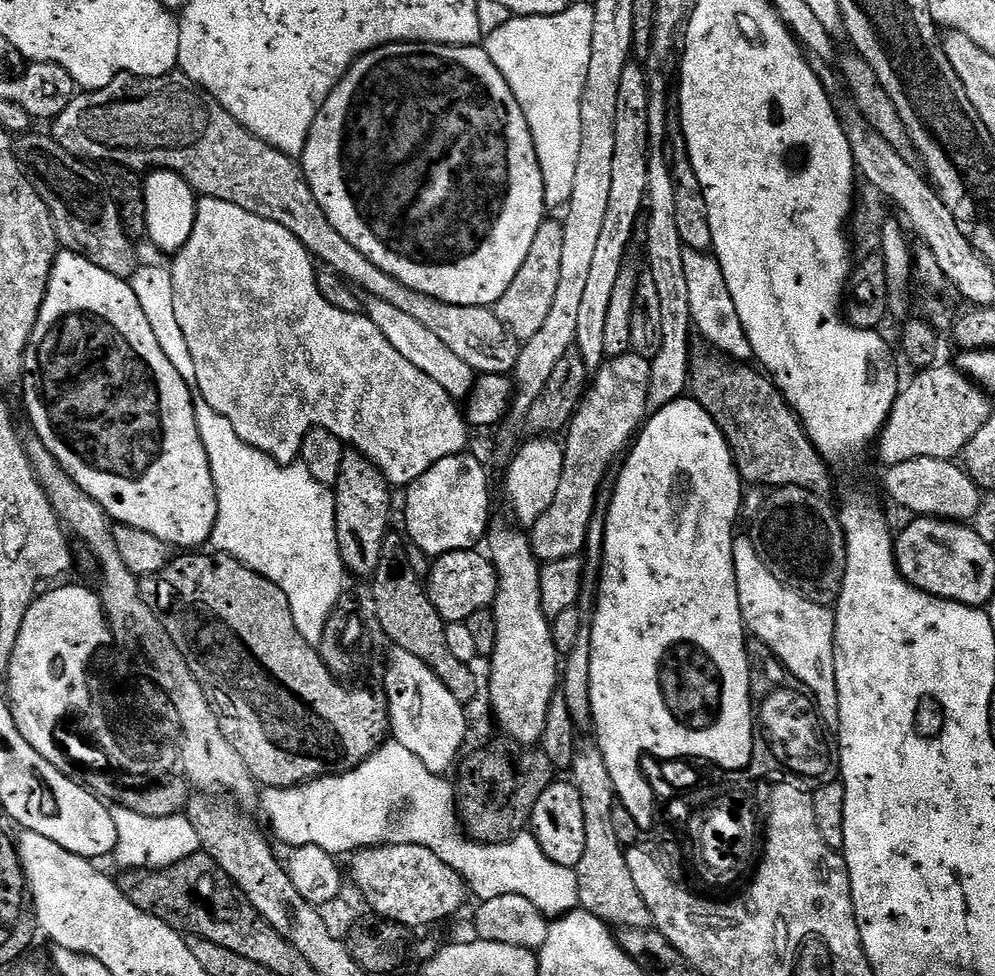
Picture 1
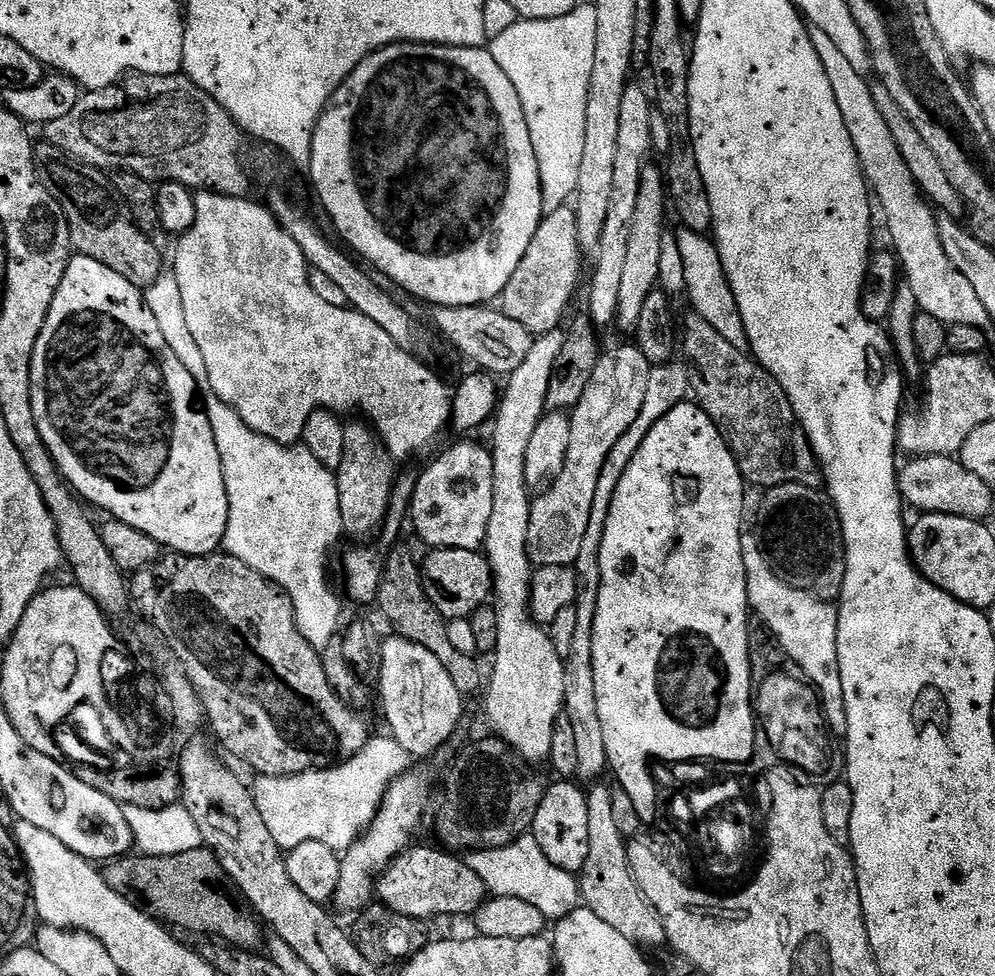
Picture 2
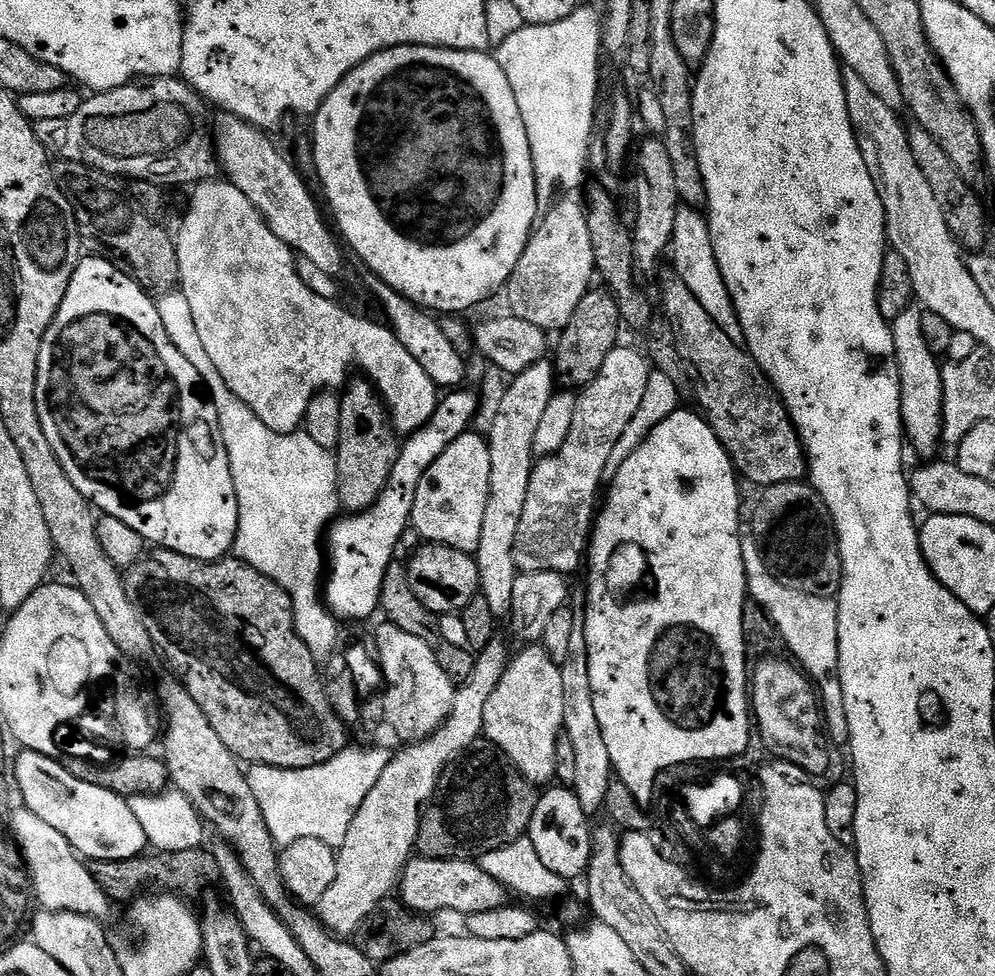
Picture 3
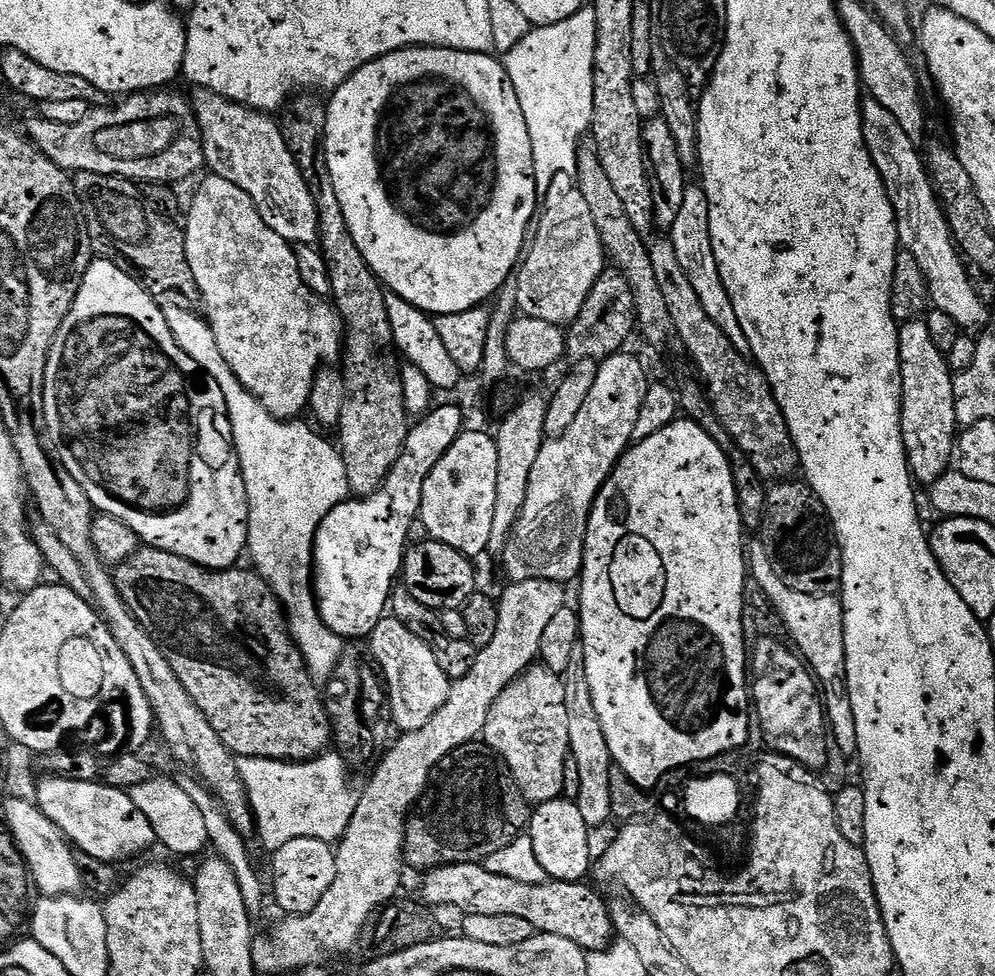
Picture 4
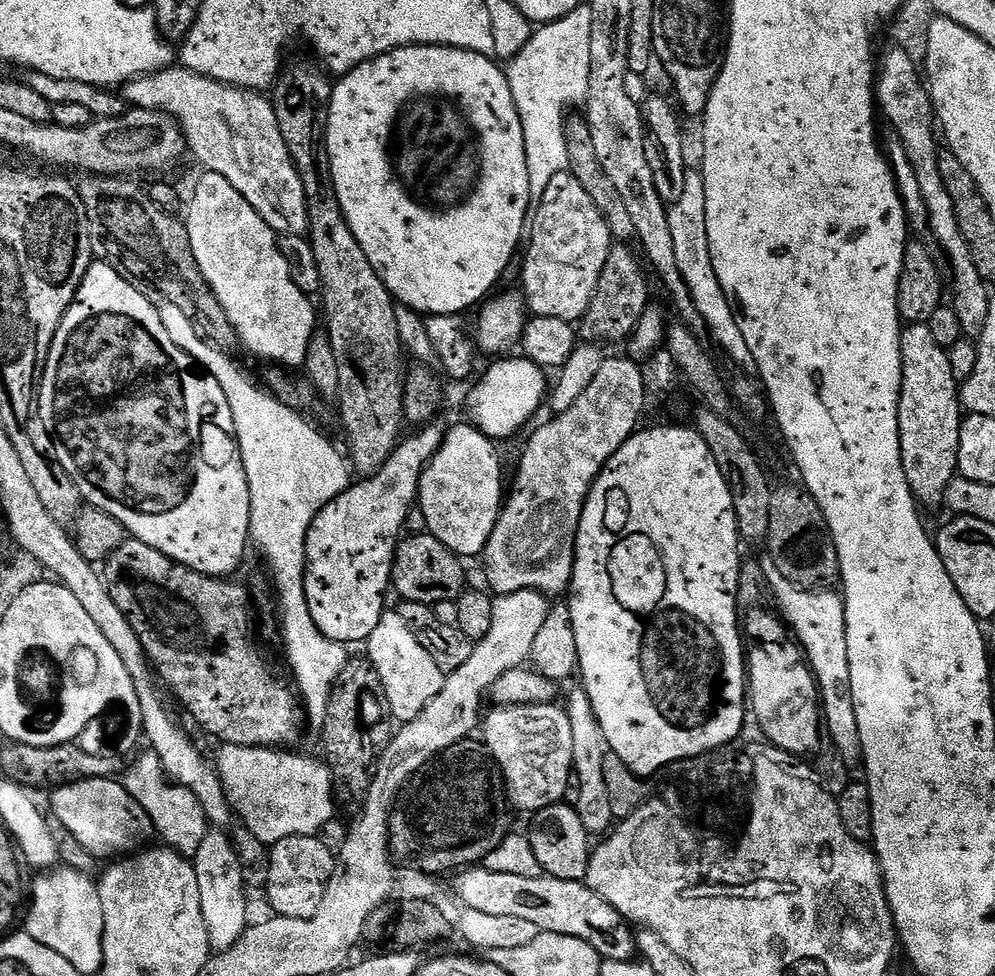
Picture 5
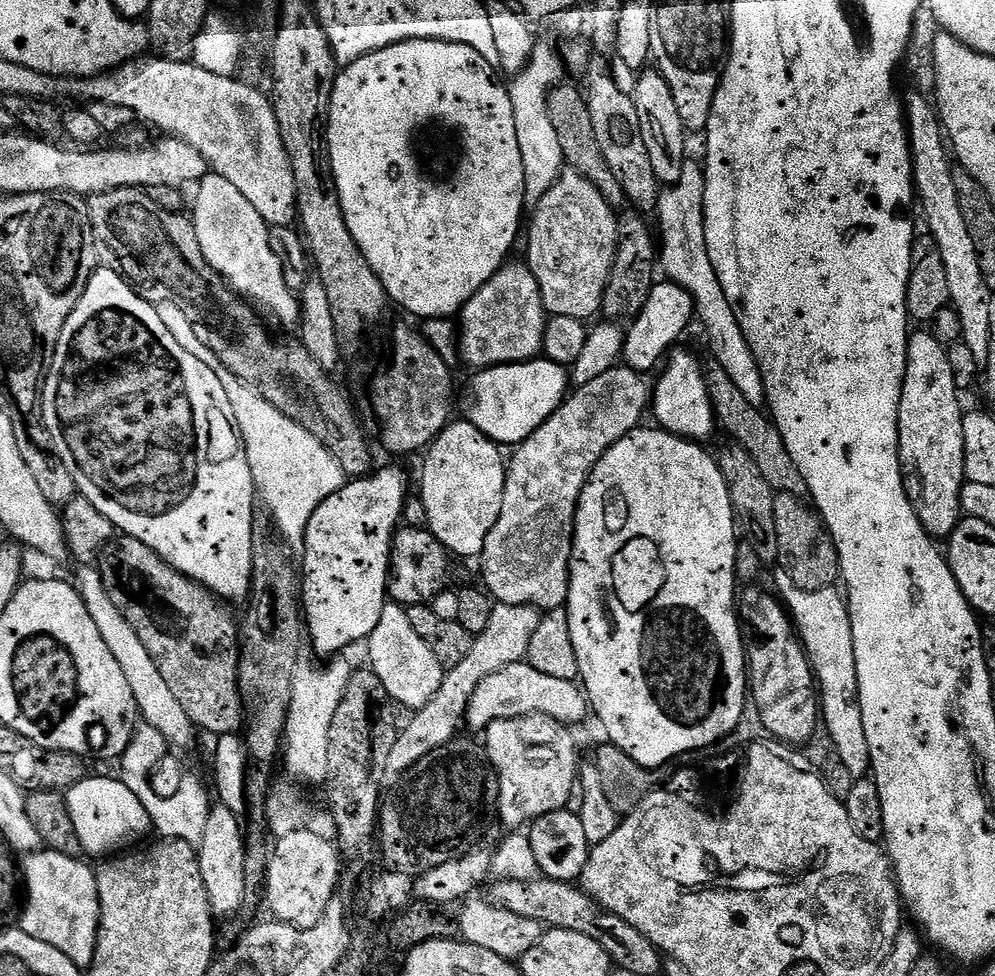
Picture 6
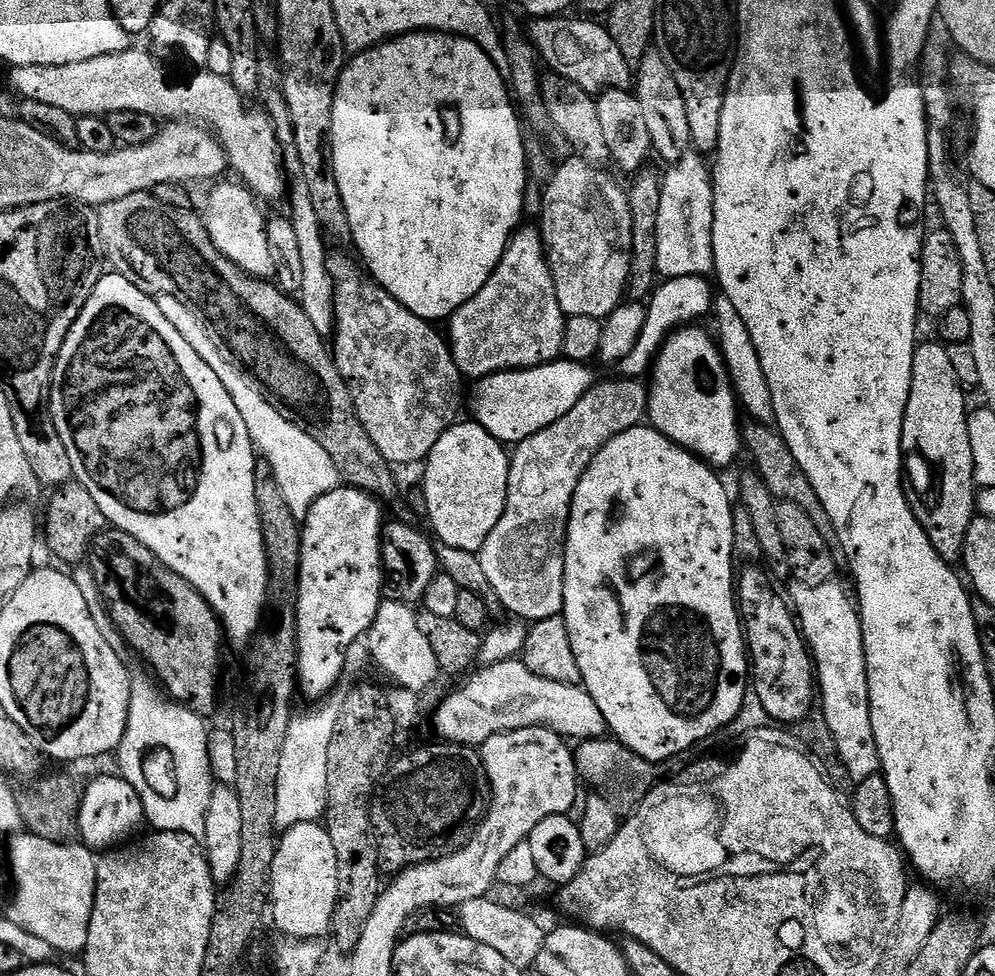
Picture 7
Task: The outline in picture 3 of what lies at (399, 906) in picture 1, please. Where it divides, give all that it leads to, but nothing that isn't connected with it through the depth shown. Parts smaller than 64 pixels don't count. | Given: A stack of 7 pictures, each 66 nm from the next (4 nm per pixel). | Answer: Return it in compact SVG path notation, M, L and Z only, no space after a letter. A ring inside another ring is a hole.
M421 855L410 859L405 866L398 885L398 896L414 912L433 914L445 908L448 912L461 912L464 918L486 910L498 910L510 900L508 889L498 882L498 878L490 878L479 863L471 860L435 860Z

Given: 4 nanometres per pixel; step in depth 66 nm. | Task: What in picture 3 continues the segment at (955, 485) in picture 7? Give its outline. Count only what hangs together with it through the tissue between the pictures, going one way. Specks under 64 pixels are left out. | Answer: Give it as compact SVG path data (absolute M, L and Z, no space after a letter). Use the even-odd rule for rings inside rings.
M909 306L906 310L902 310L902 314L898 314L898 318L891 321L892 333L894 334L894 350L896 351L896 361L898 362L898 378L900 379L900 413L904 419L904 434L907 443L921 456L921 461L928 462L933 459L932 456L939 448L942 448L942 437L944 435L944 391L942 390L942 364L938 357L930 350L930 346L926 346L926 338L922 334L922 312L919 307Z

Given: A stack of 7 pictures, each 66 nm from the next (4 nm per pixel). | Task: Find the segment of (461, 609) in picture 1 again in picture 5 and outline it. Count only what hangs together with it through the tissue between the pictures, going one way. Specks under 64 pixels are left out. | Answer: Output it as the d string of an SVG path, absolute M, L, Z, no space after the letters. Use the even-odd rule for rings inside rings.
M405 535L396 545L396 556L392 560L392 579L394 592L404 602L435 605L438 602L456 600L464 591L464 568L461 557L455 556L438 538L430 535Z

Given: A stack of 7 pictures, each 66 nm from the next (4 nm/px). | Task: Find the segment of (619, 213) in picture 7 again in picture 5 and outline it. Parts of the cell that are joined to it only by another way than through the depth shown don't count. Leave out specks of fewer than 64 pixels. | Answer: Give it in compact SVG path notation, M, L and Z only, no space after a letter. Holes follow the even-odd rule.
M569 171L554 174L554 178L550 178L550 186L546 186L546 194L542 194L535 205L534 215L530 220L530 235L526 240L528 257L524 260L522 291L529 313L546 318L557 316L573 322L583 320L590 306L590 298L594 298L598 278L602 278L602 266L606 266L606 258L613 243L614 237L606 226L606 218L600 213L598 206L594 206L590 194L582 190L582 182L578 182L578 178L574 178Z

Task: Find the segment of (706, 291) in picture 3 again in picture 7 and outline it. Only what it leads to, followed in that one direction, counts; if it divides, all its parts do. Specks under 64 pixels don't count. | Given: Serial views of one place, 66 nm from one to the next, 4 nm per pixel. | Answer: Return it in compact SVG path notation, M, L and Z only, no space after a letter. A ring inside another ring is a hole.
M689 150L662 176L658 206L658 262L656 271L667 279L686 275L707 277L712 264L712 227L714 226L714 190L705 157ZM720 294L715 297L711 319L716 319L714 336L720 345L720 353L728 376L732 380L732 389L741 409L749 412L751 419L758 424L771 425L775 421L774 402L770 398L770 382L766 382L766 374L762 374L762 362L758 358L758 350L754 350L754 342L750 342L750 330L746 330L746 322L742 322L742 314L734 310L730 298Z

